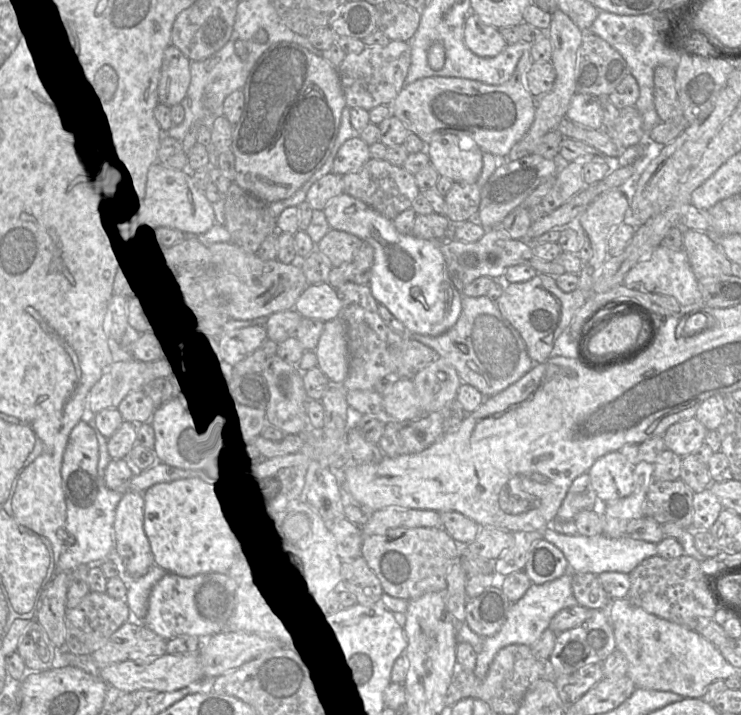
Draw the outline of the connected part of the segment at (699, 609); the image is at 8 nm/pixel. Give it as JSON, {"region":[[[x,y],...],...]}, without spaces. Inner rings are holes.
{"region":[[[684,554],[678,558],[664,559],[655,555],[642,561],[629,573],[629,578],[631,585],[625,598],[659,618],[695,629],[698,618],[713,618],[717,610],[706,587],[700,562],[691,556]]]}

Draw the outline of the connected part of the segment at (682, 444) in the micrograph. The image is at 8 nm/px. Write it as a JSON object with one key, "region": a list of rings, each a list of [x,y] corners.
{"region":[[[694,416],[672,424],[664,433],[665,446],[680,457],[692,454],[702,443],[707,428]]]}

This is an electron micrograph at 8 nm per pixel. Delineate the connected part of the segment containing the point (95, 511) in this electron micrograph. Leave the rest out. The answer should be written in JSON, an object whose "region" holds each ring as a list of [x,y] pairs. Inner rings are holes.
{"region":[[[86,397],[86,412],[82,418],[82,421],[86,422],[95,432],[98,444],[99,444],[99,461],[98,461],[98,477],[99,477],[99,489],[94,502],[88,507],[79,507],[73,504],[65,495],[66,499],[66,525],[65,534],[66,540],[63,546],[61,546],[60,555],[57,561],[57,571],[69,572],[80,565],[93,565],[99,564],[103,560],[110,558],[115,553],[115,539],[114,539],[114,520],[116,515],[116,508],[124,493],[120,493],[116,490],[109,489],[104,482],[104,475],[106,467],[112,458],[108,451],[108,440],[100,433],[95,422],[95,414],[87,412],[87,397]]]}

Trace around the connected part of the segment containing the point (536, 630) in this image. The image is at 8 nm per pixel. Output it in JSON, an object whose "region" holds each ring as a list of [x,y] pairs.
{"region":[[[568,570],[561,577],[541,585],[532,583],[525,595],[511,604],[507,619],[501,629],[493,636],[483,638],[483,647],[477,655],[476,666],[473,670],[476,677],[486,676],[490,664],[499,650],[511,644],[531,646],[548,629],[552,618],[562,609],[578,606],[573,590],[572,581],[575,573]]]}

